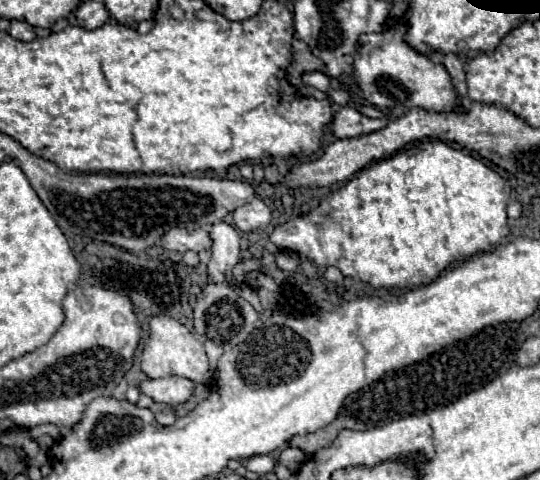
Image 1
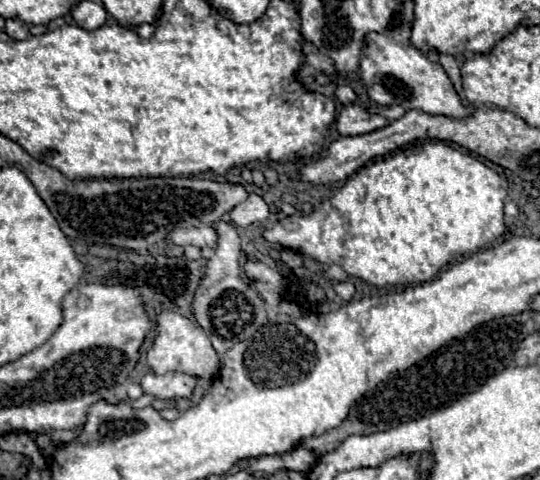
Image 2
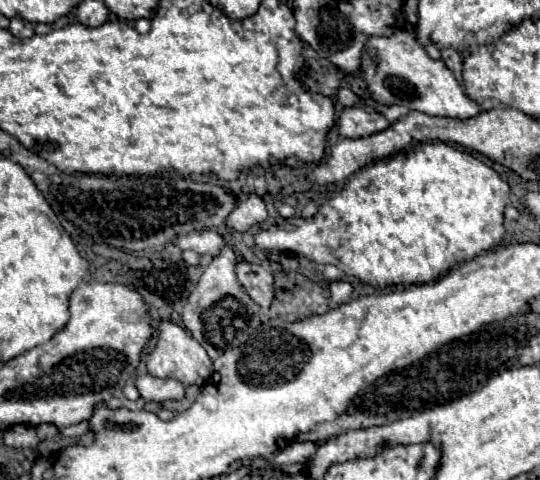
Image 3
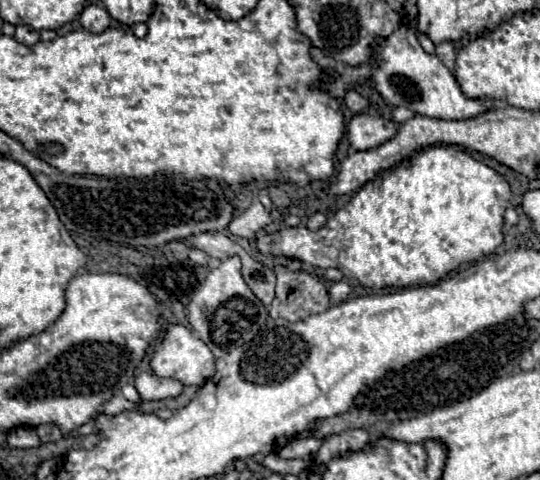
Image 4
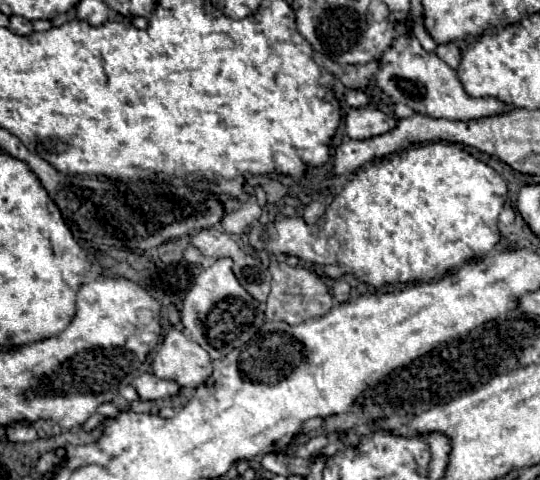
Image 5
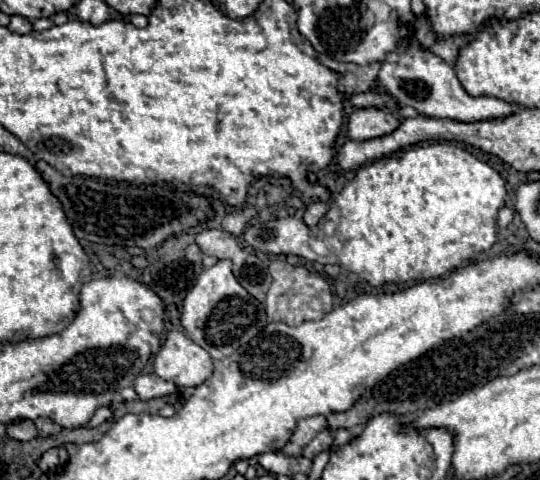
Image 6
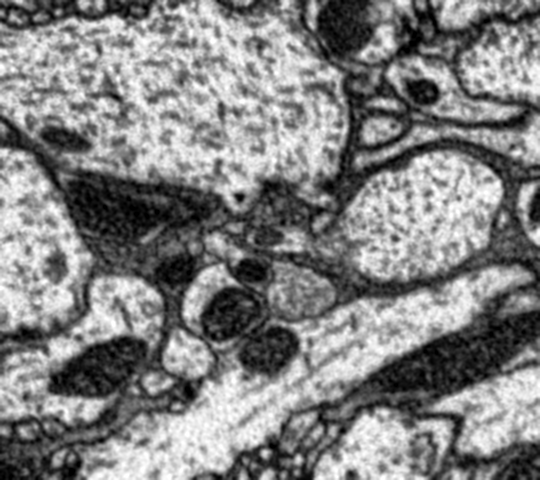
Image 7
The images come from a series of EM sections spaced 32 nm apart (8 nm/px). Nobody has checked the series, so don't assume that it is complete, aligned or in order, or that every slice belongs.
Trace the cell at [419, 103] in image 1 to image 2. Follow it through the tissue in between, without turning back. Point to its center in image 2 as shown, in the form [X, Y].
[393, 71]

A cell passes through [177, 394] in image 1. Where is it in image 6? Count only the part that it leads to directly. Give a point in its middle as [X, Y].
[149, 387]

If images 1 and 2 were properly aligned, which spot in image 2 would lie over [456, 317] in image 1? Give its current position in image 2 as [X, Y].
[454, 315]

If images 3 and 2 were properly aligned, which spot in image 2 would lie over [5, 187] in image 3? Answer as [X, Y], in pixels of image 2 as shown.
[10, 194]

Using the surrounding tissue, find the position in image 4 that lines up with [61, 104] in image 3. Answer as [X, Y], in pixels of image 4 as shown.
[64, 109]

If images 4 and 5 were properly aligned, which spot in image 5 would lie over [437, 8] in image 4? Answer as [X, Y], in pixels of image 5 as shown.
[442, 12]

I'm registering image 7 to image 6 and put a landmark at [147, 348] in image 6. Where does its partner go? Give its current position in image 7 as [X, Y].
[149, 343]

